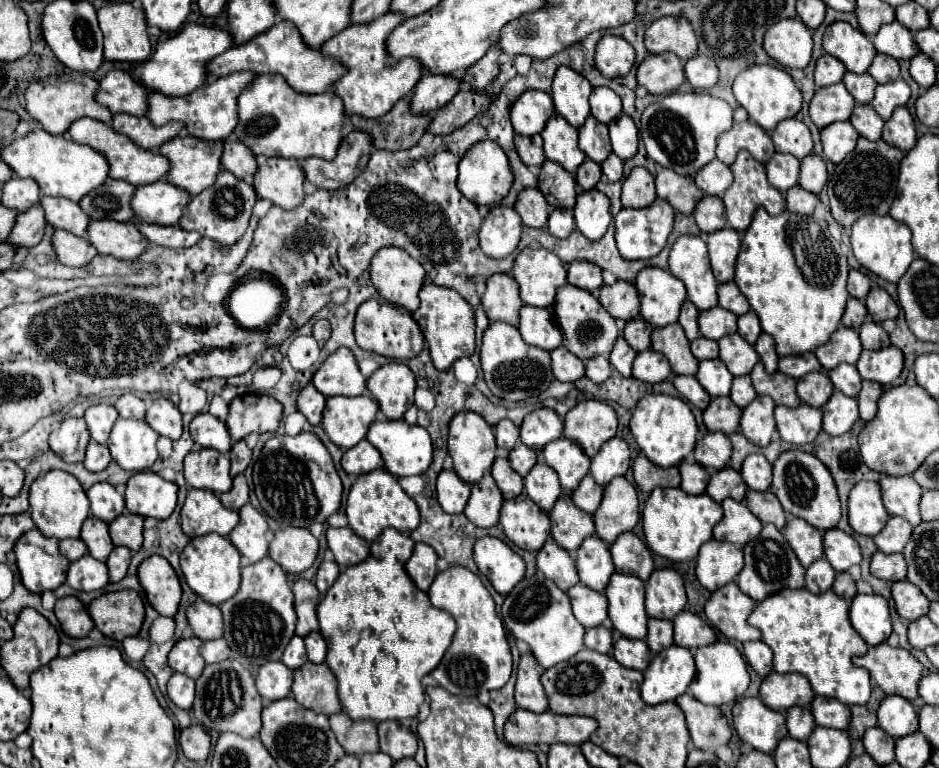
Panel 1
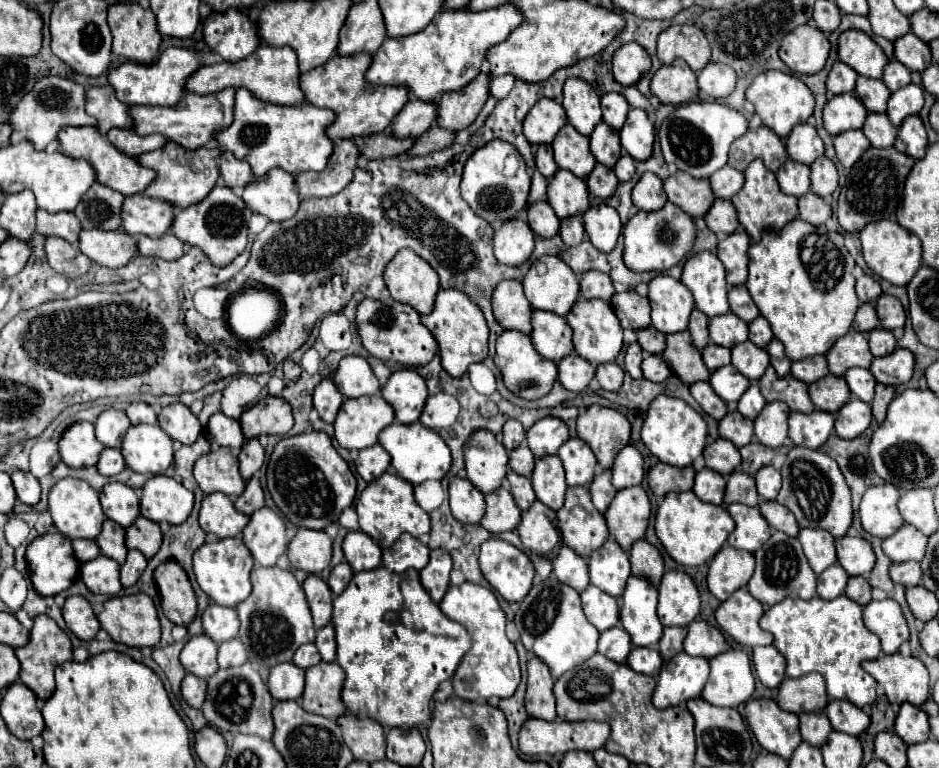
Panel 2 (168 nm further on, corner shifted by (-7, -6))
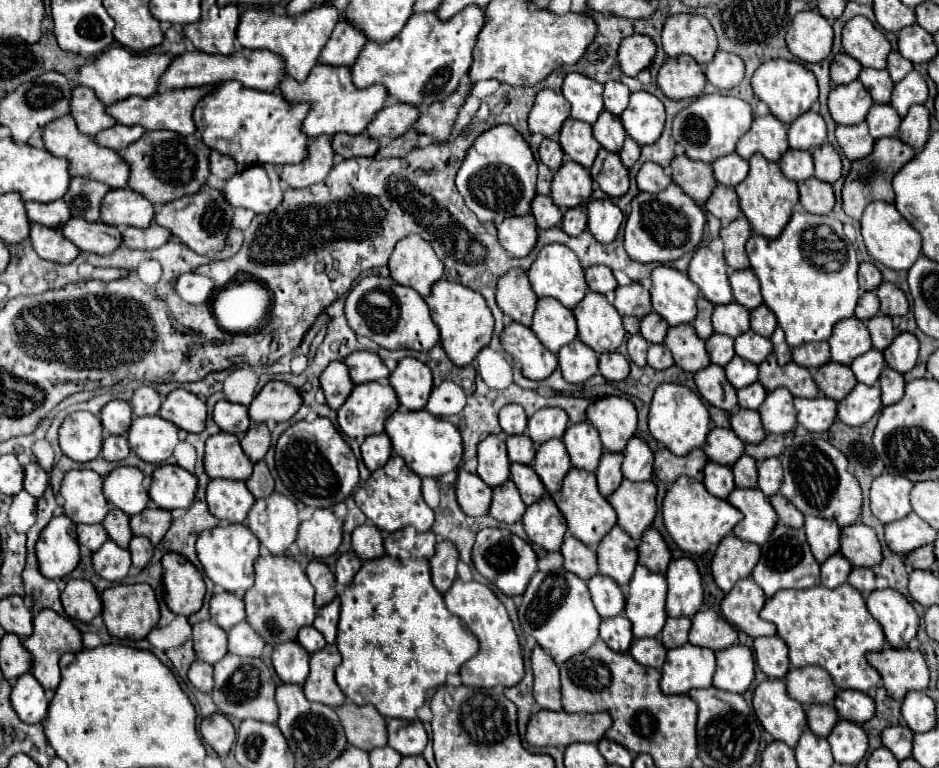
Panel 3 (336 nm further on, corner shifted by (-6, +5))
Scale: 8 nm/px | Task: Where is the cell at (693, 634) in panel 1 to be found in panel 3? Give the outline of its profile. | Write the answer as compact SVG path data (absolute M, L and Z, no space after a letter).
M701 609L693 617L689 641L699 647L721 651L737 643L737 629L727 623L719 613L711 609Z

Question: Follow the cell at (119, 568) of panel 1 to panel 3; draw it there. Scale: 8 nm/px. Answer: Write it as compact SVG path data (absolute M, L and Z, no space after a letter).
M133 537L131 539L131 545L129 545L129 551L131 551L133 567L145 569L147 563L151 561L151 555L153 555L155 547L151 545L151 541L147 537Z

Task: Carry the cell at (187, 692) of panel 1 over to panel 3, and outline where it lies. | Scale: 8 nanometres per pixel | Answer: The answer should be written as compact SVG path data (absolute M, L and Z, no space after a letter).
M195 661L189 669L189 681L203 693L209 693L215 685L213 681L213 665L207 665L203 661Z

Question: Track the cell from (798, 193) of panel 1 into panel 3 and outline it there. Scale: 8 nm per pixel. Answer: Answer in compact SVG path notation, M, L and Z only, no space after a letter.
M815 177L805 179L803 183L799 183L799 195L801 205L813 215L829 215L833 211L835 195L829 183L823 183Z

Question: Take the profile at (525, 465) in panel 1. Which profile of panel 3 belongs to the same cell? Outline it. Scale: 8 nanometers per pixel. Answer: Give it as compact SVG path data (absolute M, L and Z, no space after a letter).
M527 433L513 435L507 439L507 453L513 463L529 465L535 459L535 443L531 441L531 437Z

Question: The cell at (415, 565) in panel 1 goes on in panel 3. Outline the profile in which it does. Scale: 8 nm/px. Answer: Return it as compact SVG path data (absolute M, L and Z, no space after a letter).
M439 541L435 555L429 561L433 585L437 587L437 591L445 593L453 585L453 581L457 579L457 561L459 561L457 547L449 541Z

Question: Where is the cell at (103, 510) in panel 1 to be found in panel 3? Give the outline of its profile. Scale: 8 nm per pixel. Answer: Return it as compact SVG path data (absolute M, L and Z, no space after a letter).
M117 467L105 477L105 499L123 513L137 515L149 503L149 493L143 485L143 473L137 467Z

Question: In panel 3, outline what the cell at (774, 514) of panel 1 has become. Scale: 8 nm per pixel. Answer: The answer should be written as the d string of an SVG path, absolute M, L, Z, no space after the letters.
M773 495L771 497L771 505L775 507L779 519L789 525L789 527L803 527L803 513L799 513L791 503L787 503L787 499L783 499L783 495Z

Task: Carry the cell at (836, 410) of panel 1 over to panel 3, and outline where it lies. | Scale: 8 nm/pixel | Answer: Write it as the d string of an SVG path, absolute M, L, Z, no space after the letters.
M857 383L855 389L839 401L837 417L847 425L865 425L881 411L881 389Z

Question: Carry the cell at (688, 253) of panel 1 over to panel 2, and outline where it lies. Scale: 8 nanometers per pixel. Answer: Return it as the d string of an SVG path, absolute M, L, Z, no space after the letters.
M698 252L690 256L684 264L682 284L690 288L696 300L696 308L702 310L708 318L730 312L724 266L716 254Z

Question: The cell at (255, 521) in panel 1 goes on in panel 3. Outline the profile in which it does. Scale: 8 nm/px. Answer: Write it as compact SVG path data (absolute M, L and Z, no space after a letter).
M281 493L257 499L247 517L249 529L273 555L283 555L289 549L295 541L299 523L295 501Z

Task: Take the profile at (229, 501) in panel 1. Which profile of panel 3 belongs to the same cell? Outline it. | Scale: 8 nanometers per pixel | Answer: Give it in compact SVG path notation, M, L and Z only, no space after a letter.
M265 461L255 463L253 475L247 479L247 487L249 487L249 491L253 493L255 499L263 499L263 497L267 497L267 495L273 493L273 489L275 489L275 479L273 479L271 471L267 469Z

